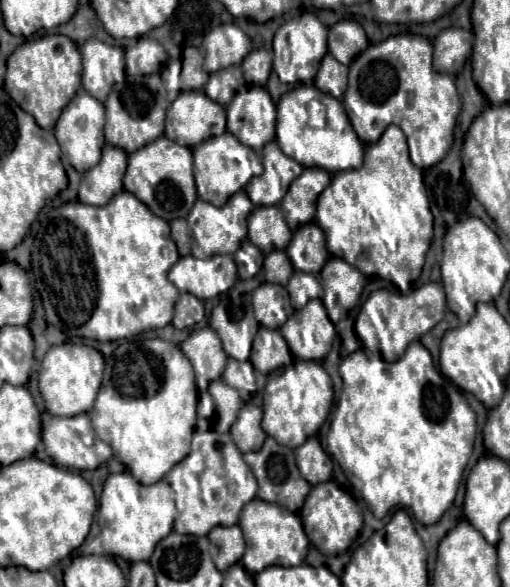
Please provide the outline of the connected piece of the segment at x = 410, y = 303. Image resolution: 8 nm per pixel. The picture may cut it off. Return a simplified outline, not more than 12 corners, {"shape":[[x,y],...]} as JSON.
{"shape":[[438,283],[374,291],[356,319],[363,347],[396,361],[446,311]]}

